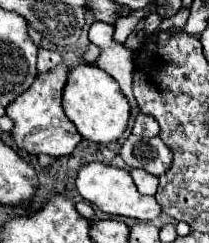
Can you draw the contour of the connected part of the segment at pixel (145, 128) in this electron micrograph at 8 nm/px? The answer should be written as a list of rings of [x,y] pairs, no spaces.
[[[139,114],[135,124],[133,124],[133,134],[137,136],[157,136],[159,134],[159,124],[155,118],[147,114]]]

